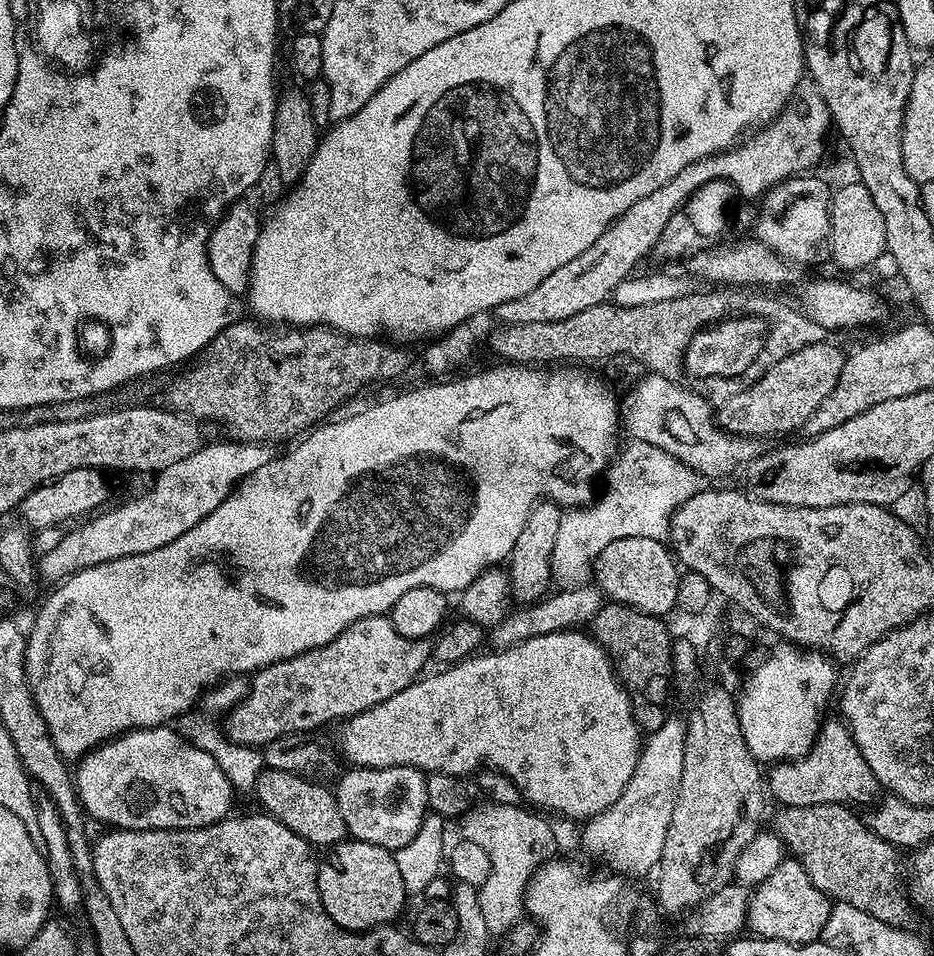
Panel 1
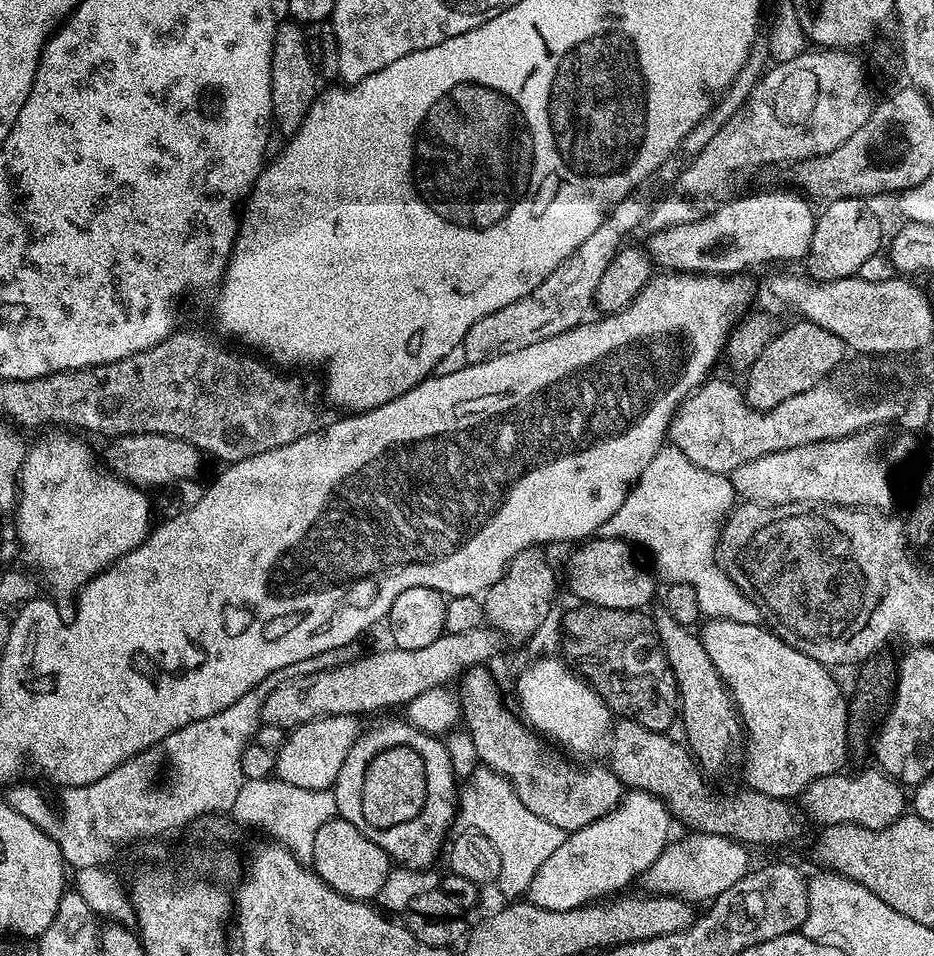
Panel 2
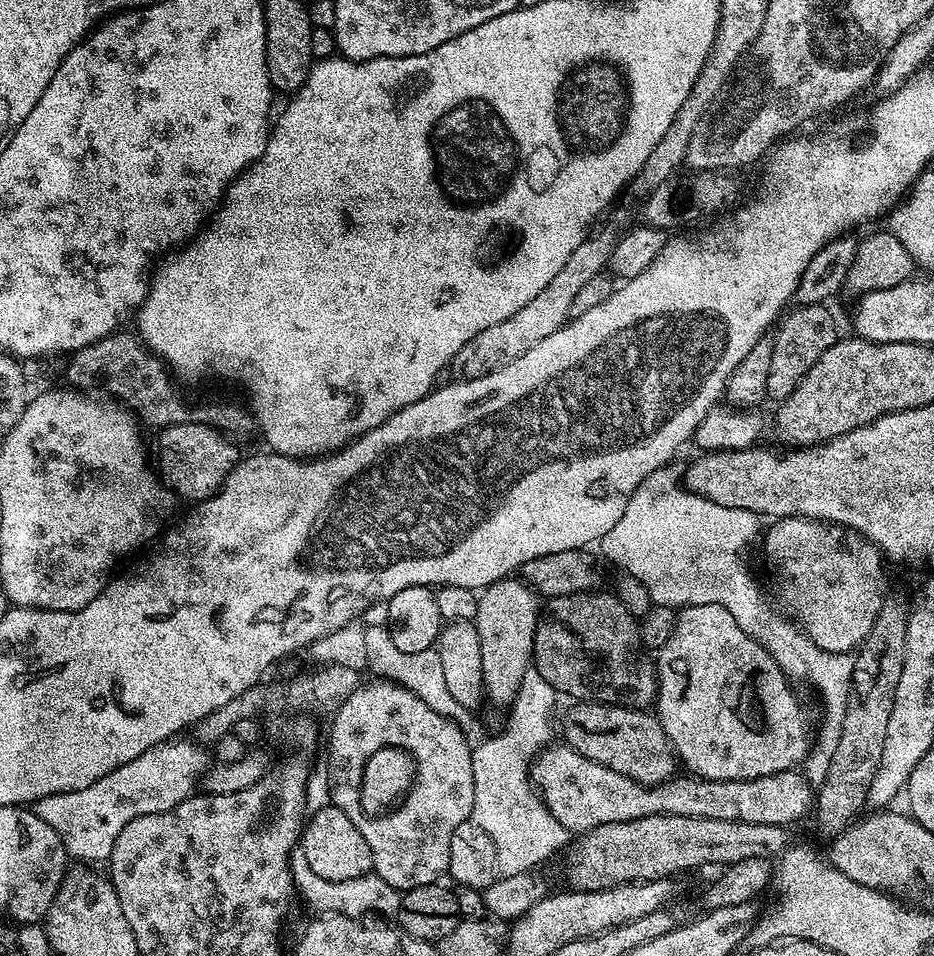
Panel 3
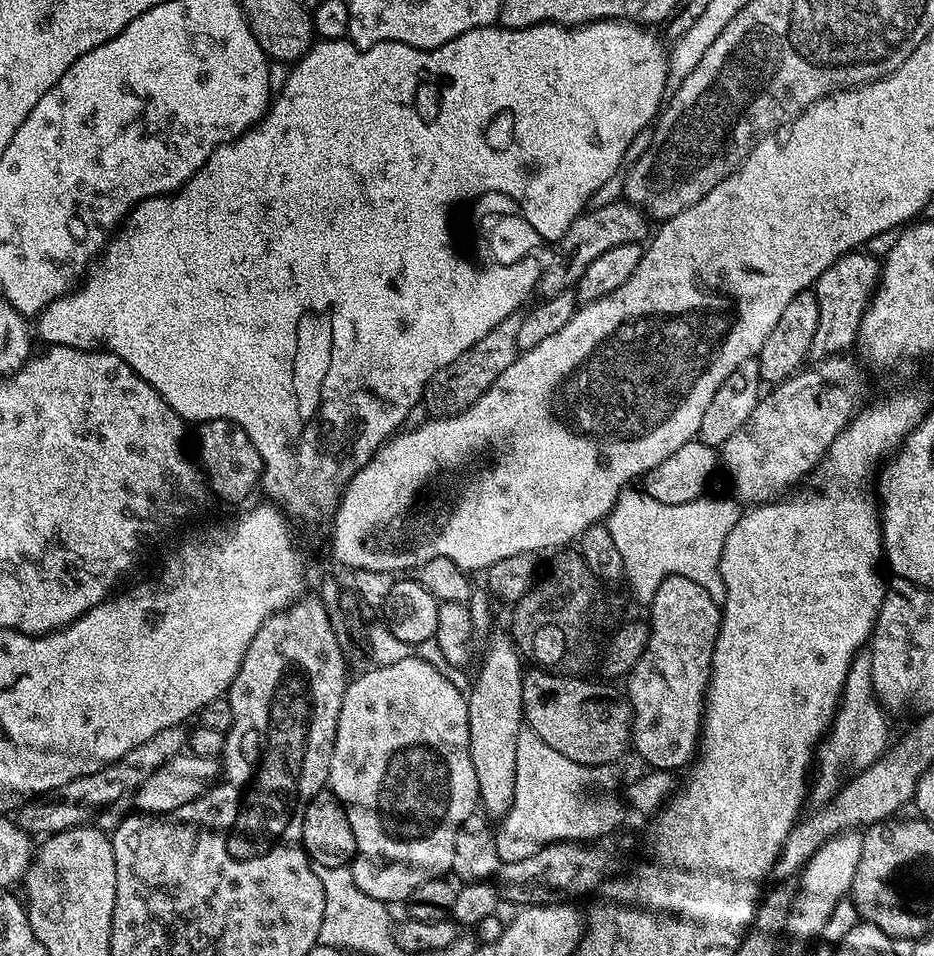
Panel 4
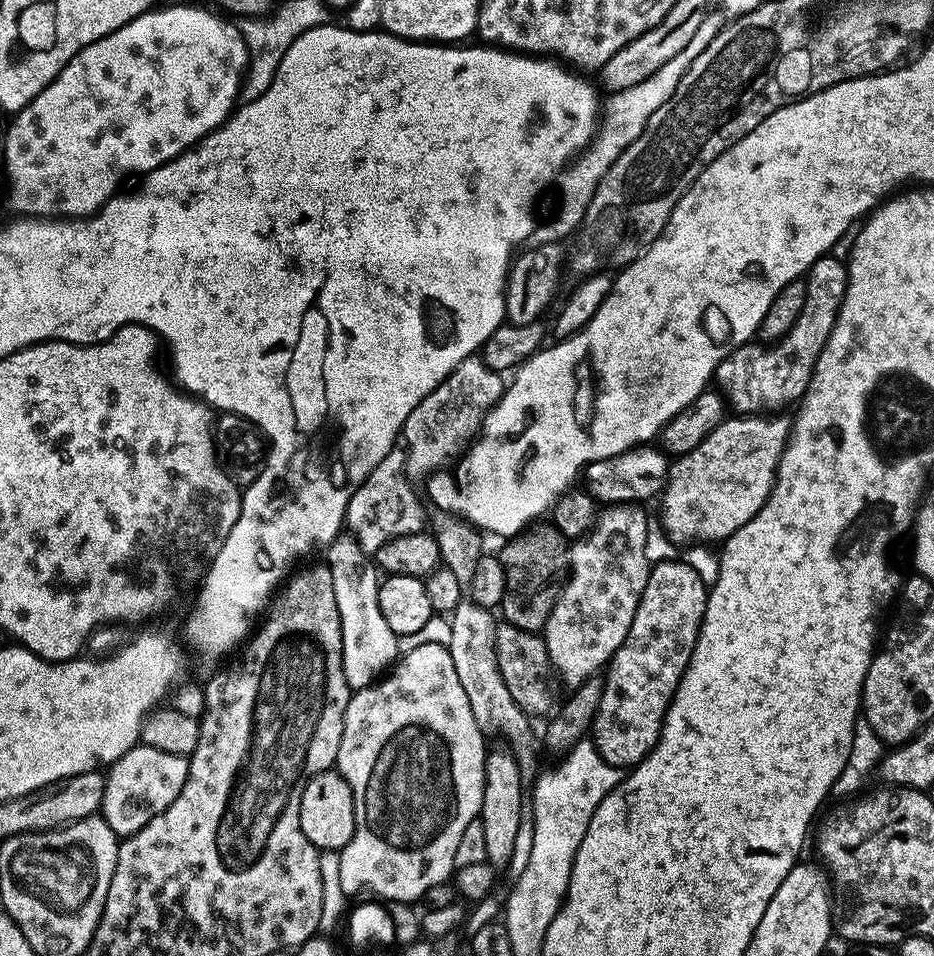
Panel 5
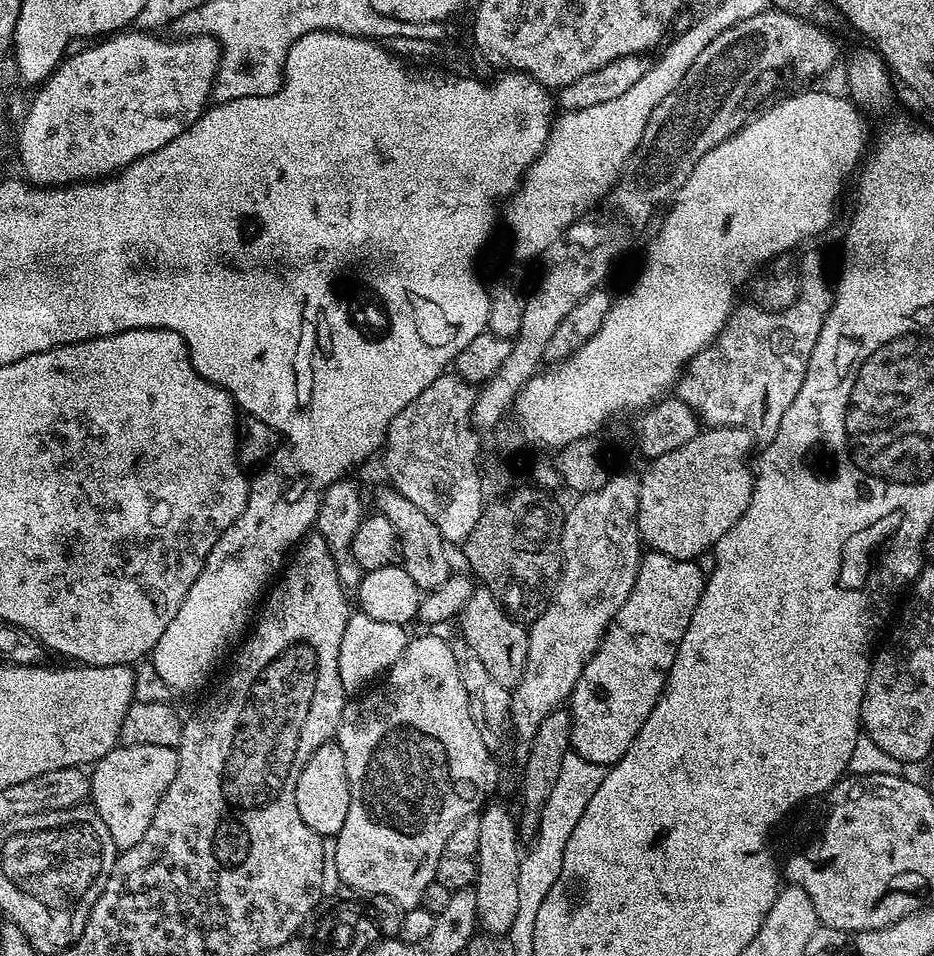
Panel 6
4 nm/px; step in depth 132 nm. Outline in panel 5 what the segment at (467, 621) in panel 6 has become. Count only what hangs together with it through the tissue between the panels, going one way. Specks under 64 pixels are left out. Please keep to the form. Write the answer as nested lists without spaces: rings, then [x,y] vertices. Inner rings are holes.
[[[504,622],[496,629],[496,653],[498,670],[502,674],[502,682],[506,682],[506,690],[510,690],[510,698],[518,702],[520,709],[529,718],[547,717],[557,707],[558,700],[556,702],[556,692],[552,689],[554,669],[543,639],[533,632],[522,632]]]

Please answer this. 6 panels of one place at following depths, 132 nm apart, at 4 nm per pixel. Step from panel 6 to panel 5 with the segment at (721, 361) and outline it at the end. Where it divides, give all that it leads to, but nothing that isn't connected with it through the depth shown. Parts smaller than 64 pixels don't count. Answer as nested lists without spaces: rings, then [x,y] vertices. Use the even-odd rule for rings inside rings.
[[[829,254],[818,258],[814,266],[806,273],[806,306],[802,306],[802,314],[798,316],[798,322],[791,331],[783,337],[779,343],[773,346],[761,346],[756,342],[749,342],[742,348],[737,348],[735,352],[727,357],[722,363],[714,377],[719,391],[732,404],[737,413],[740,414],[776,414],[787,404],[795,405],[803,397],[808,389],[808,383],[813,372],[816,371],[816,364],[823,354],[824,347],[830,338],[836,316],[840,312],[840,307],[844,302],[844,296],[848,290],[848,269],[843,259],[839,260],[836,254]]]

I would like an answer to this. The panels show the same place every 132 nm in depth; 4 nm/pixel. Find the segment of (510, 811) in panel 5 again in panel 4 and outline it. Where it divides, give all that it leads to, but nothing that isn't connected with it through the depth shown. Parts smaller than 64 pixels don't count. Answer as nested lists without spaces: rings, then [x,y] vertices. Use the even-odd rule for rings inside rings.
[[[493,631],[487,637],[488,653],[476,672],[476,681],[472,684],[472,692],[468,697],[468,729],[470,730],[470,762],[474,762],[474,774],[478,778],[480,791],[479,807],[483,815],[489,818],[502,818],[510,810],[514,802],[514,778],[516,777],[516,759],[518,758],[518,742],[520,733],[525,727],[524,707],[522,706],[522,682],[525,669],[520,668],[522,653],[513,642],[507,631]]]

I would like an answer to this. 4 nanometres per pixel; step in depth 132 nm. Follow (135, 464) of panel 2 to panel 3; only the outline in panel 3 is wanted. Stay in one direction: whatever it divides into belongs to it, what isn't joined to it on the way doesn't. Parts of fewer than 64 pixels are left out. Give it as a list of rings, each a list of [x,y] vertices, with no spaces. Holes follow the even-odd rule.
[[[189,422],[174,424],[159,429],[160,445],[154,452],[154,460],[160,463],[158,472],[165,481],[176,479],[188,484],[184,496],[188,500],[203,502],[209,500],[219,492],[220,487],[228,480],[228,475],[236,469],[238,455],[229,437],[219,428],[203,422]]]

